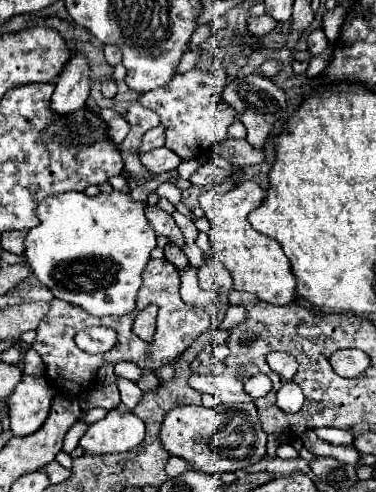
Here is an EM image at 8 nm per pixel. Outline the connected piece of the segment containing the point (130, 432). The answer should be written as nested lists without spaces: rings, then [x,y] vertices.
[[[113,408],[107,416],[87,428],[79,446],[89,454],[113,454],[127,452],[143,442],[145,426],[143,420],[133,412]]]

